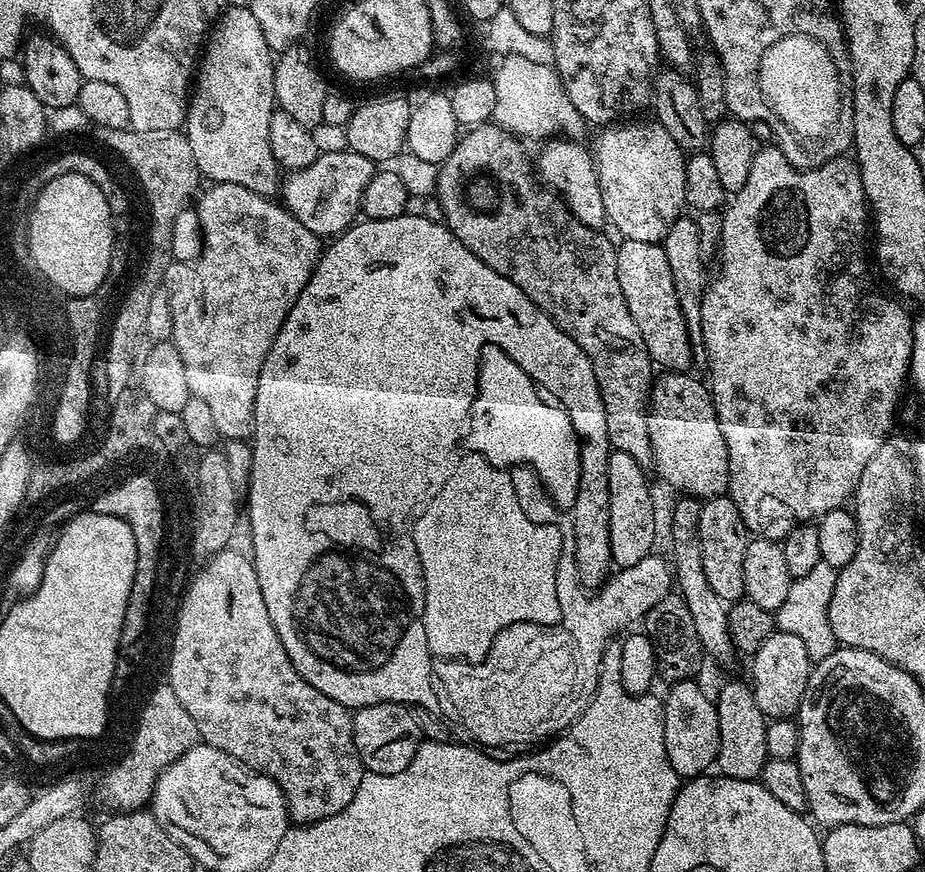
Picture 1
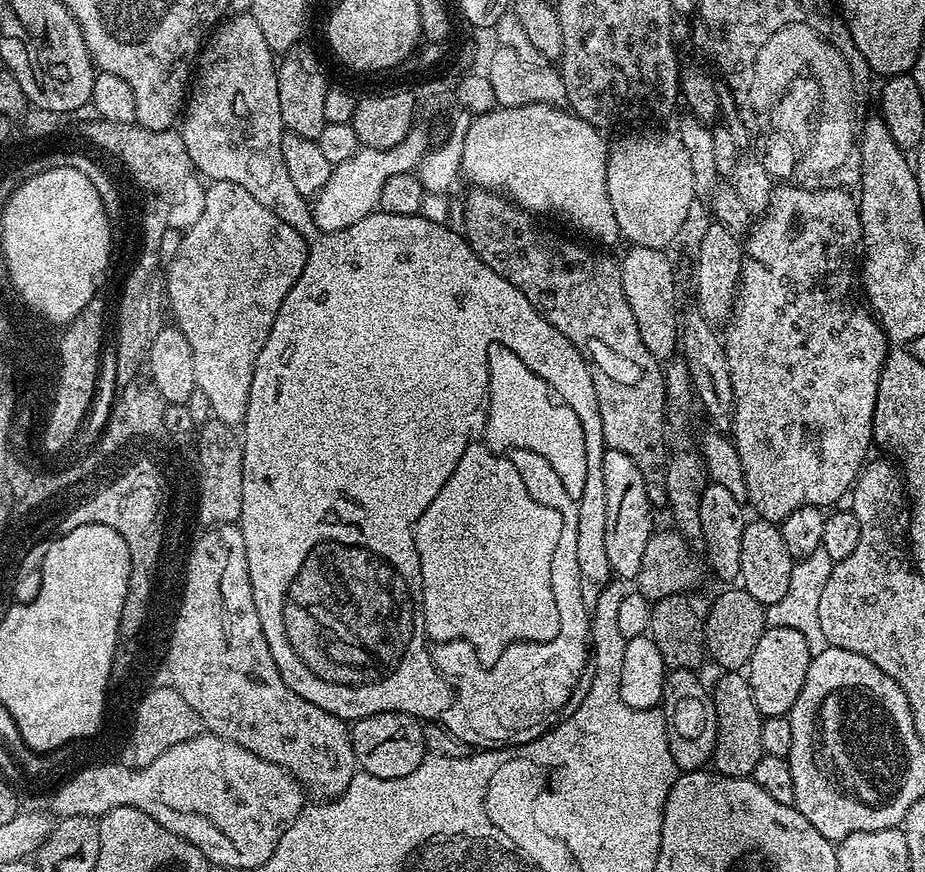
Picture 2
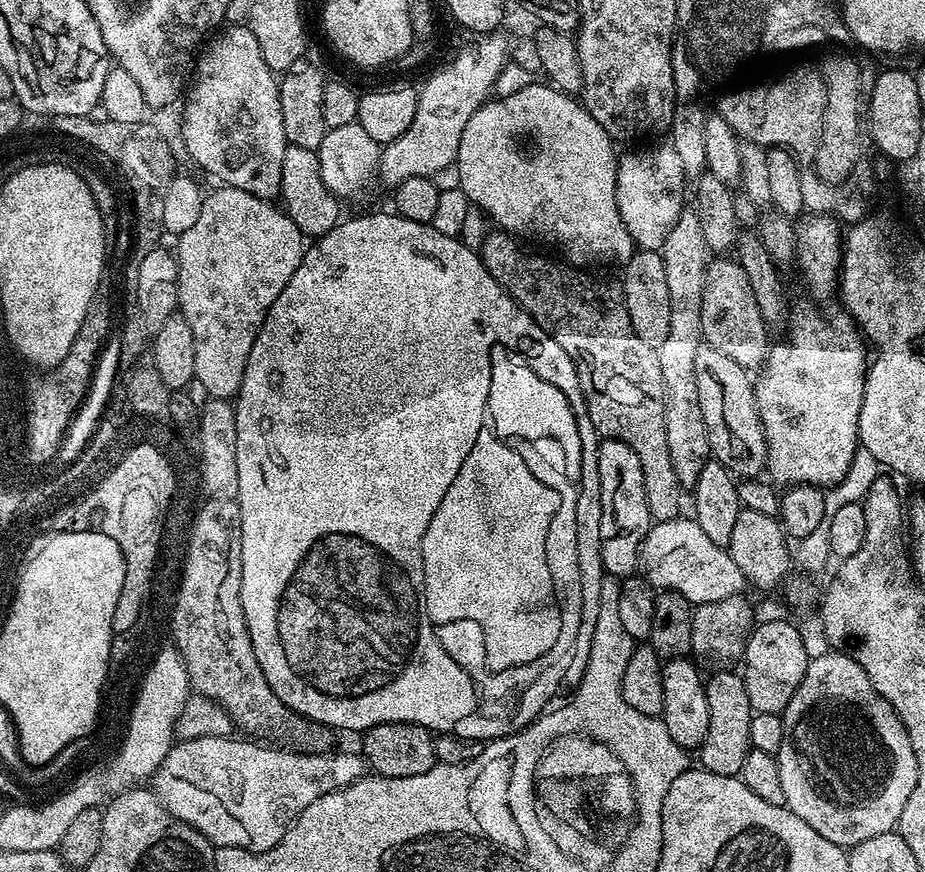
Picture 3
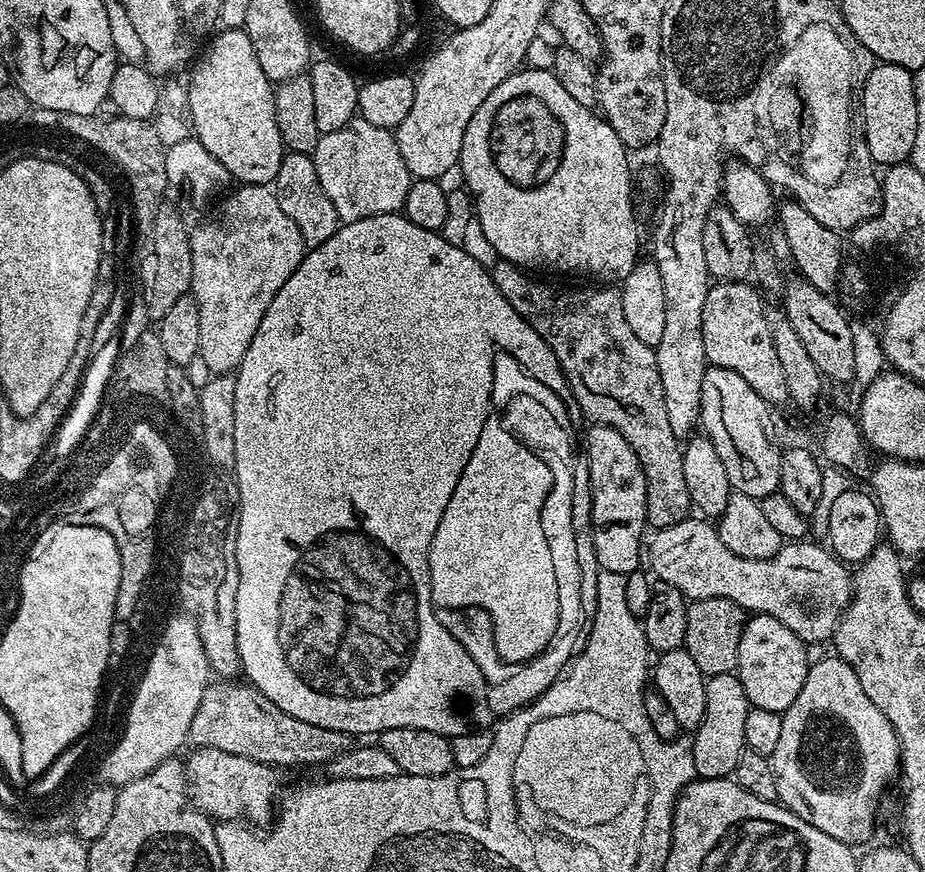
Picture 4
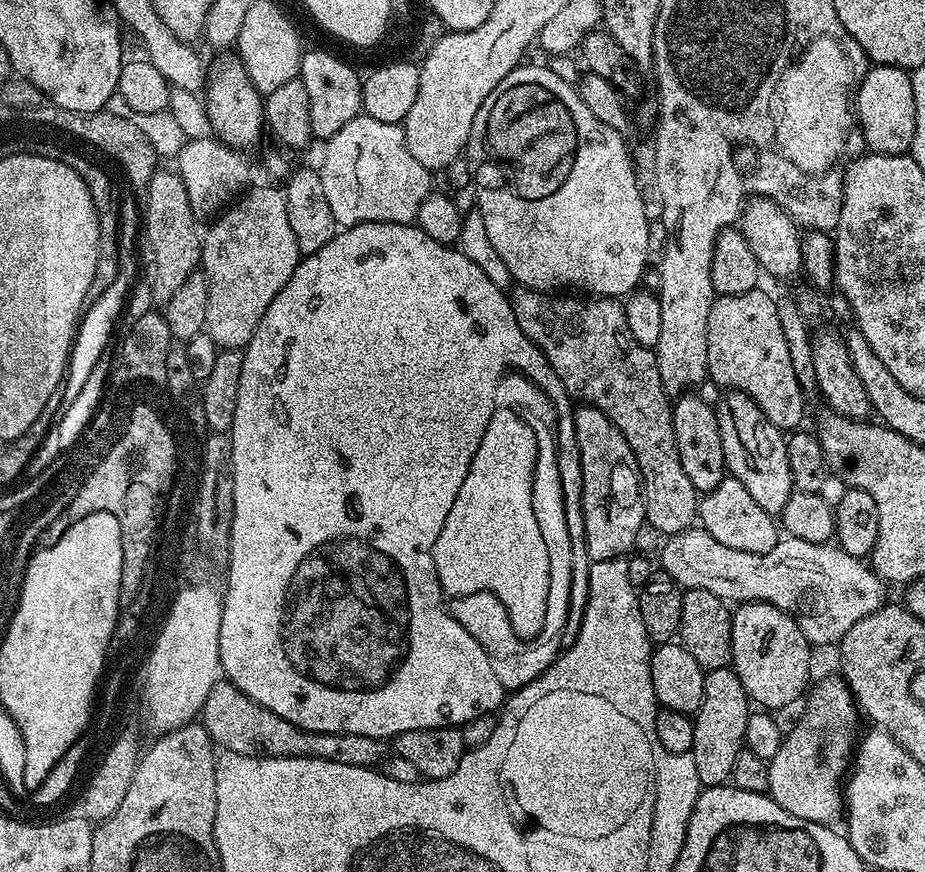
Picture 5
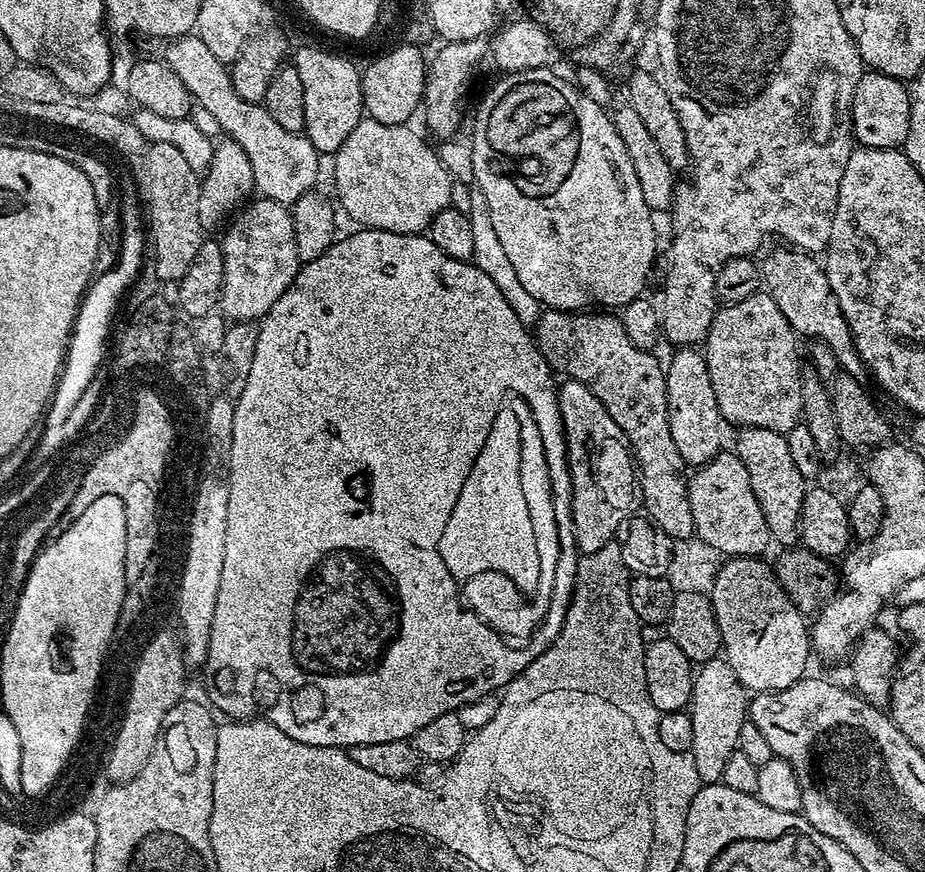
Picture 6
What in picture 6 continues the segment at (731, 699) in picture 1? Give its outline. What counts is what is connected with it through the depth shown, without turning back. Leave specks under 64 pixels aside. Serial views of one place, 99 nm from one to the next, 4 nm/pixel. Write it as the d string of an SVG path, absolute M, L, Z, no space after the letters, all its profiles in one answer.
M723 658L708 660L695 669L692 678L692 701L687 706L687 713L693 722L693 744L690 749L694 766L698 766L698 778L701 785L719 784L730 754L738 751L738 734L749 719L748 705L750 693L743 682L734 674L728 661Z

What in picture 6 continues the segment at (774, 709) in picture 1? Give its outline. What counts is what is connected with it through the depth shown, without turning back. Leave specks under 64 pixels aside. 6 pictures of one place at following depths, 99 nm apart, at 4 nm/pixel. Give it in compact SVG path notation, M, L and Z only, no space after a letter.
M728 558L717 567L716 577L713 580L713 588L710 593L712 597L712 605L714 606L714 614L718 618L718 630L722 634L722 656L728 661L728 665L734 670L734 674L738 674L738 678L743 682L744 687L749 693L757 692L781 692L786 690L786 686L794 686L794 682L804 679L808 668L808 652L810 656L810 628L806 623L805 613L799 612L794 606L794 602L784 593L784 587L776 578L776 573L771 567L764 565L765 561L760 558Z

